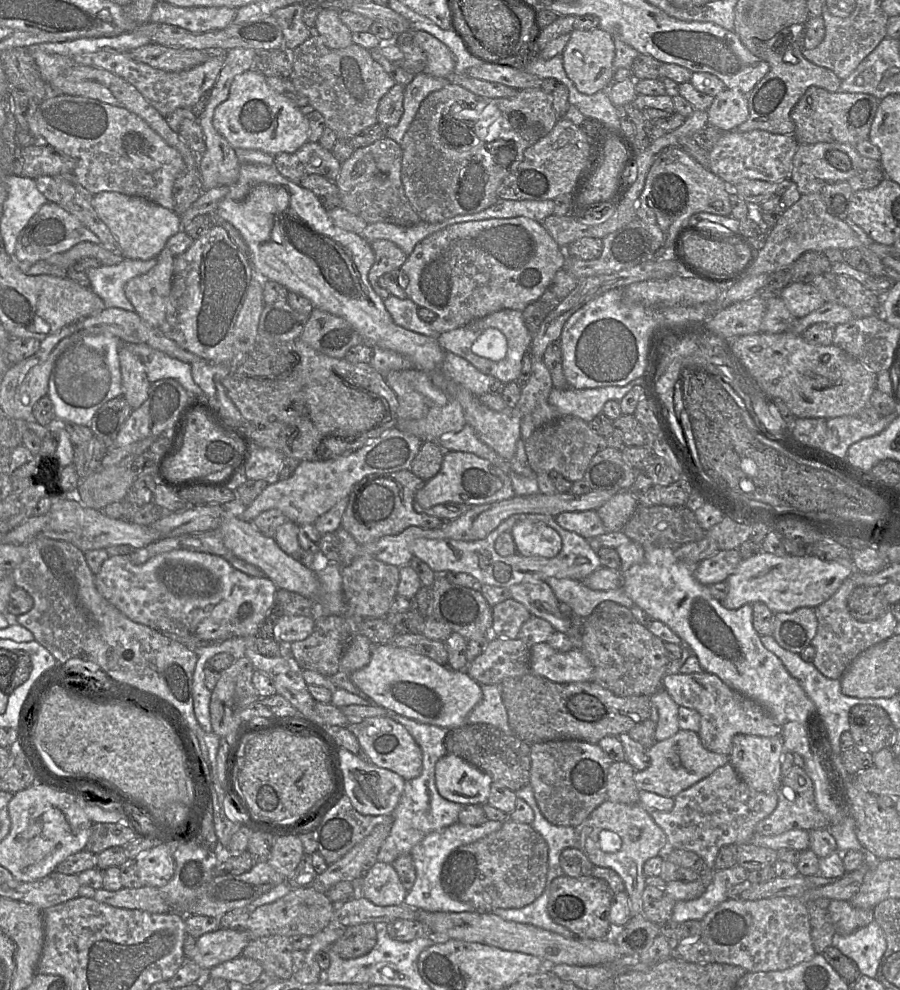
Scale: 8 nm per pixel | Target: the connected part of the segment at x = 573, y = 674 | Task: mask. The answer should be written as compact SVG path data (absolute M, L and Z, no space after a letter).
M546 642L530 647L530 671L557 683L593 679L593 667L580 647L559 652Z

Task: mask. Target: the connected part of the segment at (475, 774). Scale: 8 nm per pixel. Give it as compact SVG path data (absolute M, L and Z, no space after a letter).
M447 753L436 762L435 784L446 800L461 805L483 805L487 803L492 780L469 762Z

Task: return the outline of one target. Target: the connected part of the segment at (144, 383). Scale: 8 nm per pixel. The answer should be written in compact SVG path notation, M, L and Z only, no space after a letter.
M126 347L119 349L119 361L122 376L122 395L132 409L136 409L147 399L151 385L145 365Z

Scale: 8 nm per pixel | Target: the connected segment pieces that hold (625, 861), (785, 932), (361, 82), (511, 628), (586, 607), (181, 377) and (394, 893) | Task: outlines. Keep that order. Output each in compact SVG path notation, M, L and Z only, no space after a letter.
M605 800L577 830L577 847L591 863L612 869L623 880L630 901L631 917L643 914L642 894L647 885L643 866L647 860L664 855L668 850L667 837L652 819L650 811L640 803L624 804Z
M771 897L755 901L729 898L710 911L701 921L700 938L708 945L713 962L739 966L747 972L784 971L816 955L810 936L810 918L799 897Z
M310 29L310 37L290 52L292 72L290 80L294 88L308 99L314 110L324 118L338 139L351 139L364 129L377 123L377 111L381 98L396 83L370 54L370 51L352 43L346 48L331 49Z
M508 598L491 609L491 636L499 638L517 639L521 626L531 613L520 602Z
M550 577L545 581L553 590L556 598L567 604L573 615L587 618L594 608L604 601L612 601L631 609L634 605L629 596L620 588L614 590L592 590L579 580Z
M132 343L132 347L147 359L147 363L149 359L154 364L151 370L152 383L163 378L173 378L177 380L191 396L203 394L202 389L193 380L191 364L172 358L147 344Z
M375 862L363 875L362 881L352 881L358 882L358 895L369 900L376 906L388 907L388 906L398 906L404 904L405 897L408 891L404 888L403 884L400 881L400 878L394 869L394 867L390 864Z

